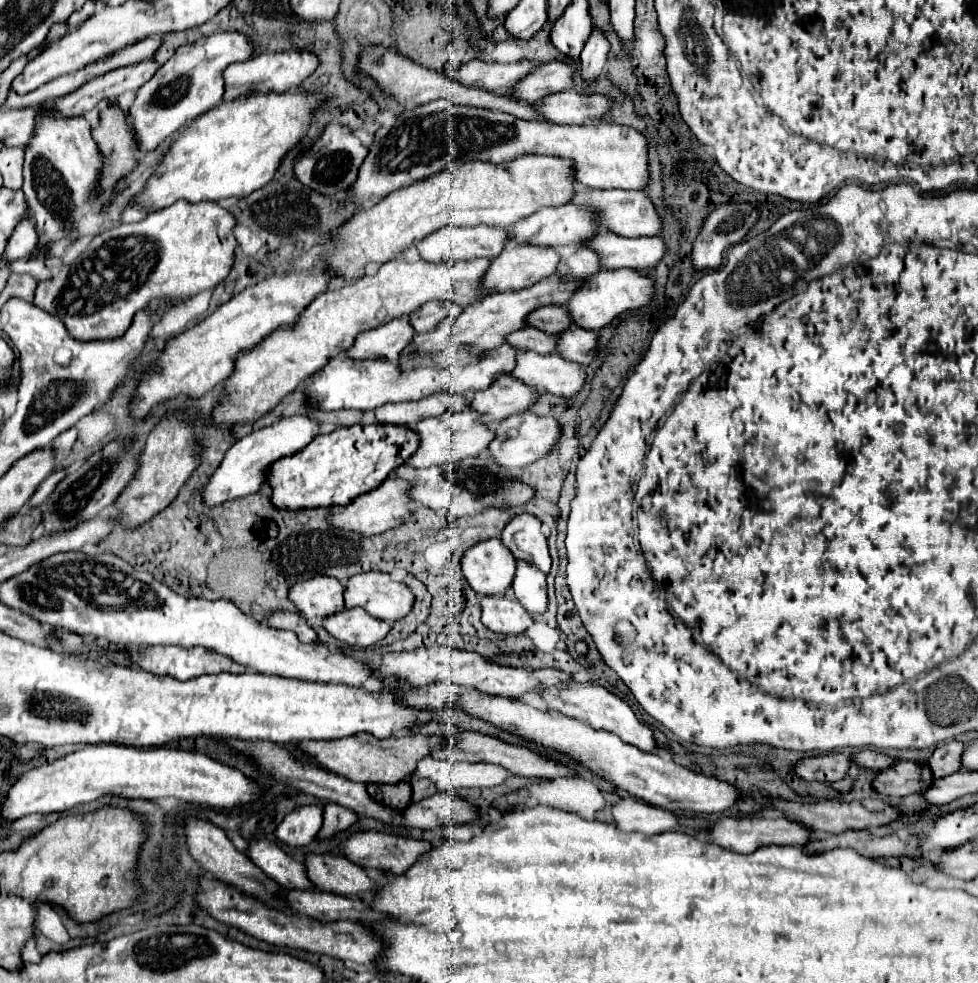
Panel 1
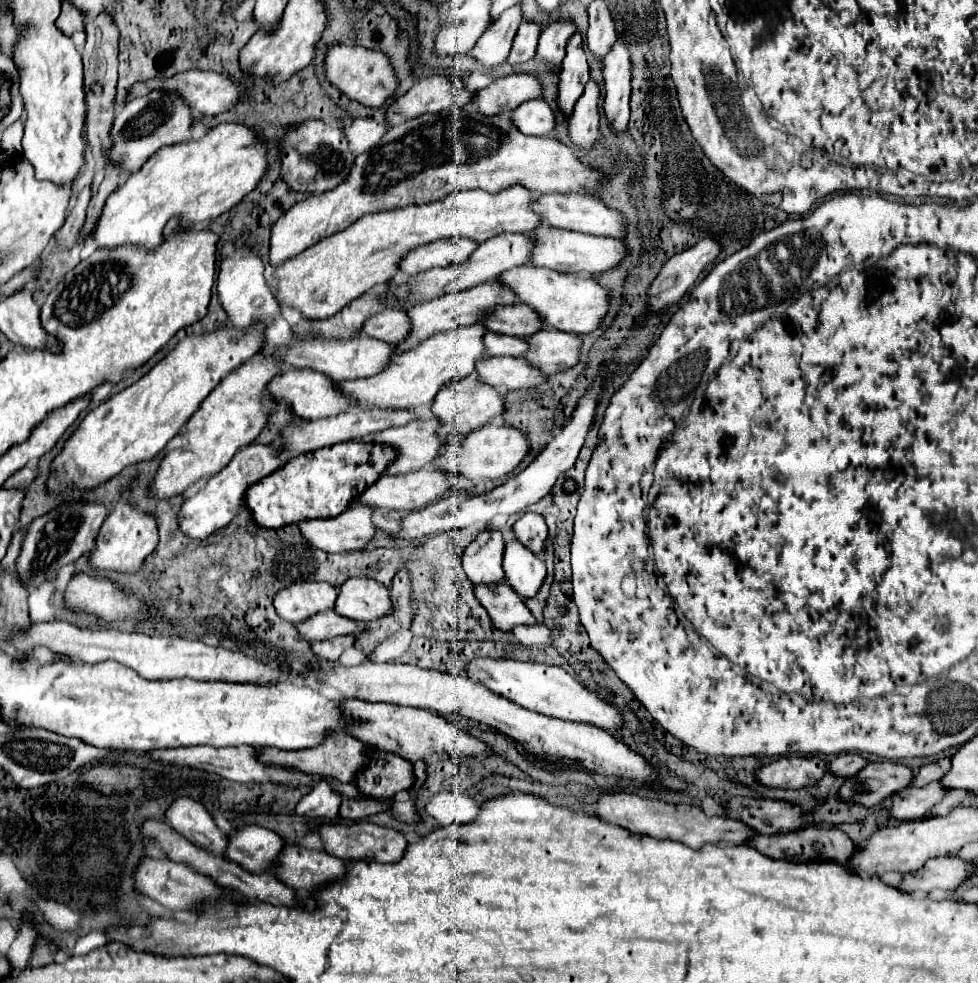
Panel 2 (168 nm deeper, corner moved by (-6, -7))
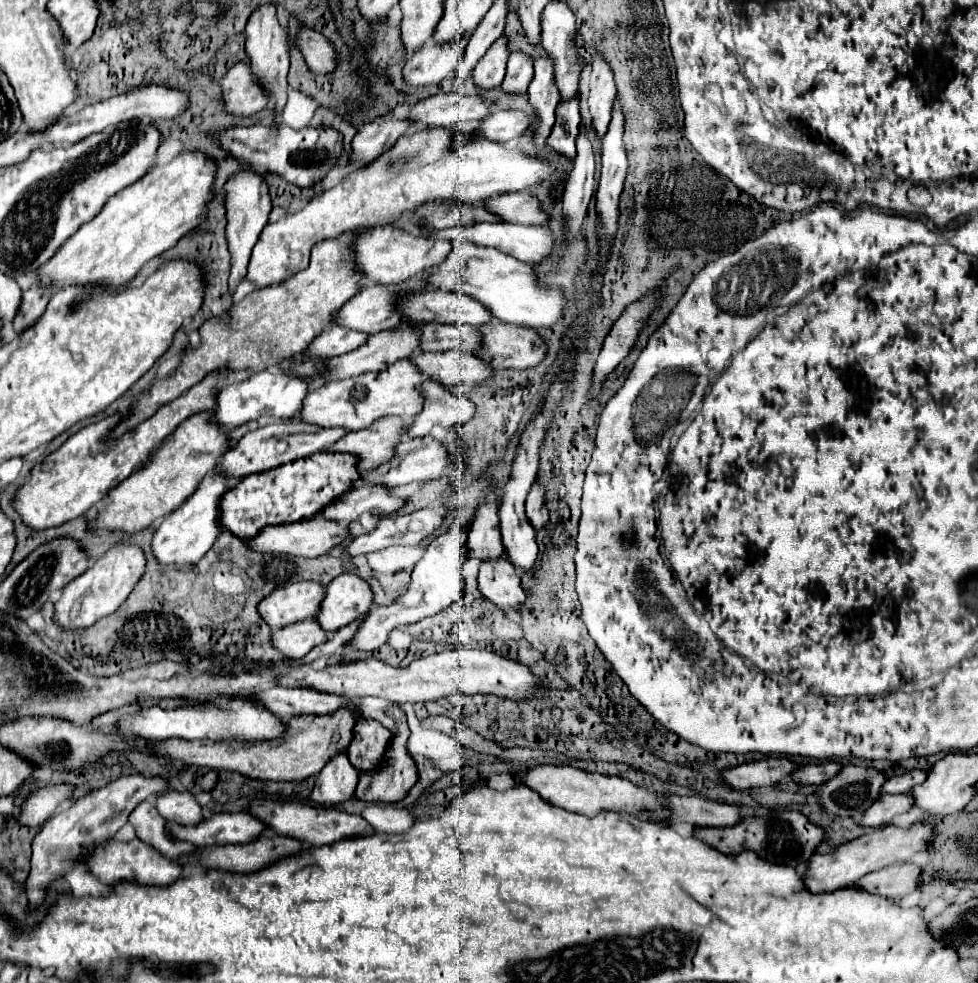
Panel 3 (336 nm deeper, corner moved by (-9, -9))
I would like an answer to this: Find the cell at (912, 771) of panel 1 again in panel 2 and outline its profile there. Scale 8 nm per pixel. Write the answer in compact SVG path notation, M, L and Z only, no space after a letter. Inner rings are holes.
M883 761L883 763L867 763L857 775L851 775L843 781L837 791L837 797L845 803L859 803L865 807L873 807L895 791L909 785L913 773L909 767Z

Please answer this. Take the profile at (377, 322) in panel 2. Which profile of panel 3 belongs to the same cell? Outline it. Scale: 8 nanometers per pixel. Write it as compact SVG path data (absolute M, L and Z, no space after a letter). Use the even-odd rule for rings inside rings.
M332 323L330 327L326 327L326 331L322 331L322 335L318 335L318 339L314 339L308 351L316 357L332 359L332 357L338 357L338 355L344 355L362 347L366 339L368 335L362 331L350 331L348 327L340 327Z

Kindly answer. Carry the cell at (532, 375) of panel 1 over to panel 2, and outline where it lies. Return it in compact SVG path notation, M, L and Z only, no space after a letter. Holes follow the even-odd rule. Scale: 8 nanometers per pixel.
M487 357L475 367L479 381L505 391L505 389L527 389L545 381L545 375L531 369L521 357Z

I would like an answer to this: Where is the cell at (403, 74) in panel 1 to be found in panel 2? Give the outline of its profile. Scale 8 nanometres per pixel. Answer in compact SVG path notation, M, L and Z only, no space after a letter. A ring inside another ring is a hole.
M329 45L325 51L325 79L335 85L349 99L359 101L367 107L381 107L387 97L397 89L397 79L391 67L391 61L379 51L371 51L357 45Z

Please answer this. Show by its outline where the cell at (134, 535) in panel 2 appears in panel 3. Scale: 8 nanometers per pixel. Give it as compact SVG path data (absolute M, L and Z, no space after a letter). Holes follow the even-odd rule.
M128 543L112 545L100 559L94 561L94 565L88 571L84 571L84 575L76 577L64 587L62 597L56 601L56 615L54 615L56 623L68 629L84 629L96 623L98 619L110 615L124 603L134 585L142 579L144 569L146 569L146 555L140 545Z

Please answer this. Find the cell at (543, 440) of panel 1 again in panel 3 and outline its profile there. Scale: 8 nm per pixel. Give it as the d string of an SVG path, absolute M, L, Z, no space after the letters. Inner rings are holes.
M426 435L420 439L402 439L402 443L398 445L398 459L394 459L394 463L386 463L386 467L378 467L378 471L370 471L370 475L364 475L364 481L396 487L412 481L440 479L448 467L450 467L450 451L436 437Z

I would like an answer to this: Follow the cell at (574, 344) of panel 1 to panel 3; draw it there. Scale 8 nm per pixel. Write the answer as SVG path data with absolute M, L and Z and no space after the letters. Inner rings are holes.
M492 323L490 327L480 327L478 329L484 337L484 347L480 347L476 353L482 355L482 359L490 359L496 369L534 369L538 367L546 355L548 355L548 345L546 341L530 327L514 327L510 323Z

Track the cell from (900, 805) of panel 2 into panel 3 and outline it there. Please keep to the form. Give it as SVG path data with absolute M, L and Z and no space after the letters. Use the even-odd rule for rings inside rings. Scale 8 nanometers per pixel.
M882 793L872 807L864 813L864 819L860 821L866 827L882 827L888 825L896 815L906 813L914 807L914 797L912 795L890 795Z

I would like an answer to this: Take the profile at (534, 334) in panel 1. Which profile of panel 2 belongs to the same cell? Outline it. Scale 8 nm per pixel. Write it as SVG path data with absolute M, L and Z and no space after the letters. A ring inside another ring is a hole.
M489 331L489 335L483 339L483 345L487 345L489 355L521 355L527 349L527 343L523 339L499 335L493 331Z

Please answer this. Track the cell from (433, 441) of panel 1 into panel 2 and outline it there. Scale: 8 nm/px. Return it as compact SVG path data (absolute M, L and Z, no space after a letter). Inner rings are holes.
M417 419L409 421L403 427L389 427L385 431L375 433L371 439L373 443L389 445L397 451L395 461L383 473L401 475L427 467L439 455L439 449L445 443L441 437L437 437L437 427L437 419Z

